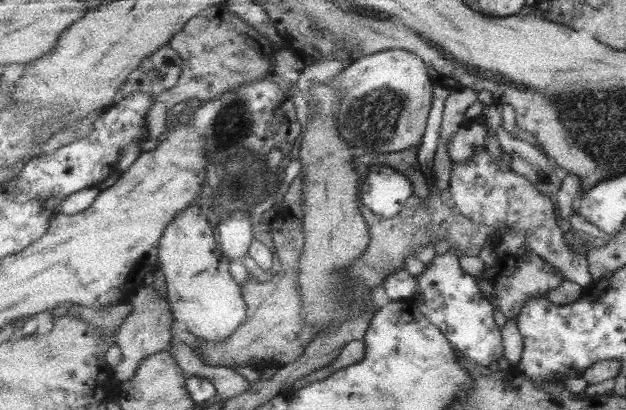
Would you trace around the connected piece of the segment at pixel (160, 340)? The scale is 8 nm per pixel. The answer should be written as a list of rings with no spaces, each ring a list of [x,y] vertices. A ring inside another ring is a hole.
[[[150,285],[143,286],[136,291],[131,304],[133,313],[117,332],[117,346],[123,354],[122,362],[115,367],[113,372],[113,385],[118,383],[128,383],[135,377],[136,371],[140,368],[142,361],[157,352],[162,352],[164,348],[171,346],[172,324],[175,315],[172,314],[168,294],[162,298]]]

